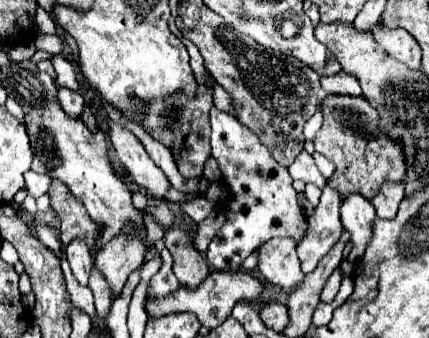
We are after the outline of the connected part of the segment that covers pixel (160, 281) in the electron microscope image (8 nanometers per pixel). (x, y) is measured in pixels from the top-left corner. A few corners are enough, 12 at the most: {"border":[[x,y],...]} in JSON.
{"border":[[162,252],[162,268],[148,284],[148,298],[156,300],[178,290],[172,256]]}

